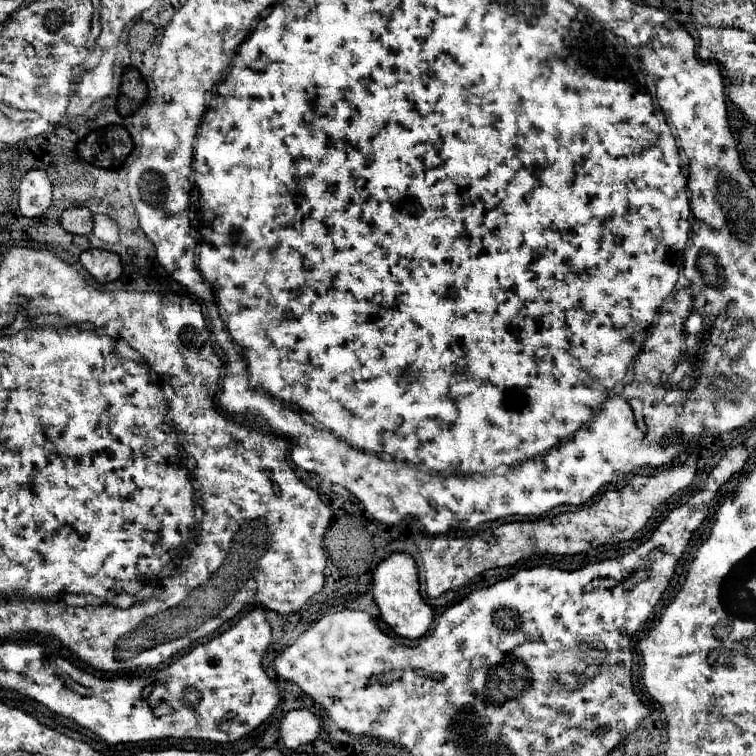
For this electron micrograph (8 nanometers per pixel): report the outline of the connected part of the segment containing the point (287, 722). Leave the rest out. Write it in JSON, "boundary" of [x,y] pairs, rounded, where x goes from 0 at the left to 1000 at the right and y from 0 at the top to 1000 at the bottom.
{"boundary":[[[405,937],[381,942],[373,952],[373,960],[370,960],[373,981],[384,992],[392,992],[399,984],[415,981],[421,976],[421,971],[423,971],[423,955]]]}

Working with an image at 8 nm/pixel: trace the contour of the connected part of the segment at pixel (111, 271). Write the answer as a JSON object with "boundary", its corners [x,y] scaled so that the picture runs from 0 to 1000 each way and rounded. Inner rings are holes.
{"boundary":[[[119,328],[106,336],[106,347],[124,365],[124,370],[132,376],[153,373],[161,362],[159,339],[151,333],[143,333],[143,331]]]}

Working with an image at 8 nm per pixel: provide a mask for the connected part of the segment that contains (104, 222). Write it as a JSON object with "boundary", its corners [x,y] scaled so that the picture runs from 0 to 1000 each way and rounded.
{"boundary":[[[124,286],[124,312],[130,312],[132,317],[151,323],[156,320],[156,299],[148,288],[143,286]]]}

